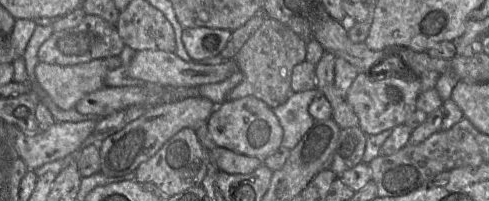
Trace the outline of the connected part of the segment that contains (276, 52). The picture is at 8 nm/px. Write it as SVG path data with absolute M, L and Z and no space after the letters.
M266 17L260 28L235 56L238 69L243 74L243 80L230 91L227 100L253 96L272 109L284 104L294 93L291 87L292 71L294 66L306 60L306 45L307 41L287 25Z

